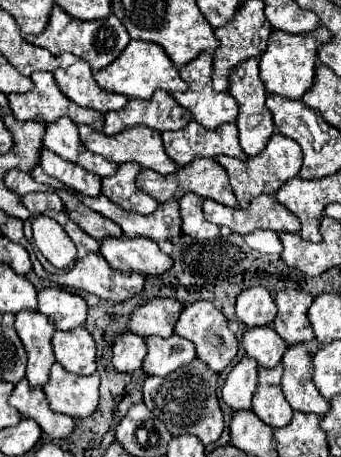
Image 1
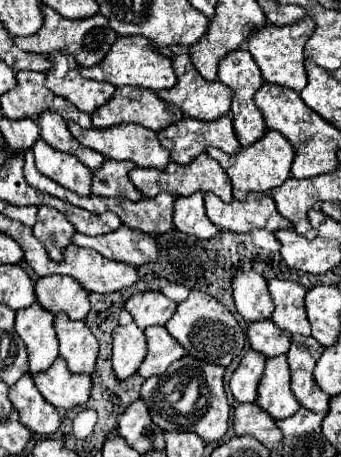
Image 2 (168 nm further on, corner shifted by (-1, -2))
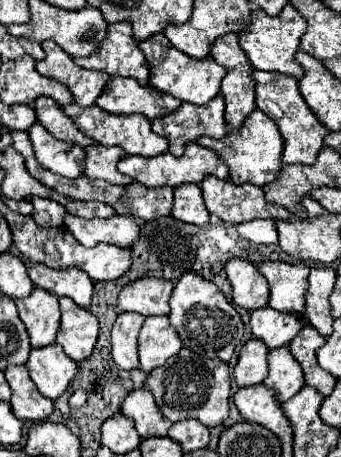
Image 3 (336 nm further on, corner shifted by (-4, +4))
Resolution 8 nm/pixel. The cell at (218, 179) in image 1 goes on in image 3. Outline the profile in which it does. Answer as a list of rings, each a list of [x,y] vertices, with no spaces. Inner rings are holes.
[[[190,143],[182,157],[174,157],[170,153],[162,153],[156,157],[142,157],[142,155],[126,155],[118,163],[118,171],[124,175],[130,175],[134,181],[146,185],[146,187],[178,187],[182,183],[200,183],[206,175],[216,175],[220,179],[228,179],[228,165],[210,149],[200,147],[196,143]]]

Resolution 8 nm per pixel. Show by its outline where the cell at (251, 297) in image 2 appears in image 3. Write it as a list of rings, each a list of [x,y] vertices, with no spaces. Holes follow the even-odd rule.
[[[228,259],[224,269],[232,285],[232,299],[236,305],[248,311],[268,305],[268,281],[262,277],[254,263],[244,259]]]

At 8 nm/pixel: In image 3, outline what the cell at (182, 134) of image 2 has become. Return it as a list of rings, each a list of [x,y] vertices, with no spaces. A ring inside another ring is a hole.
[[[218,95],[206,105],[182,103],[174,113],[154,119],[152,129],[168,139],[168,151],[178,157],[184,153],[186,145],[196,141],[200,135],[218,139],[228,133],[224,121],[224,97]]]

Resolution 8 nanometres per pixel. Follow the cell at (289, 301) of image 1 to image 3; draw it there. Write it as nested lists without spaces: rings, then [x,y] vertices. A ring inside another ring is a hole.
[[[264,261],[260,273],[270,285],[270,307],[276,311],[304,313],[304,293],[308,281],[308,265],[282,263],[282,261]]]

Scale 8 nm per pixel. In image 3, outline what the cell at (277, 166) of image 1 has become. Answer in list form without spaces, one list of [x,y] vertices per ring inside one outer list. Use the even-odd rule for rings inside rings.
[[[254,109],[242,123],[240,129],[230,129],[222,139],[214,139],[214,137],[198,137],[196,141],[198,145],[204,145],[212,151],[218,153],[218,157],[222,157],[222,161],[228,165],[230,169],[230,181],[234,185],[242,185],[242,183],[254,183],[254,185],[266,185],[270,181],[274,181],[280,173],[282,167],[282,137],[278,133],[276,123],[266,117],[260,109]]]

